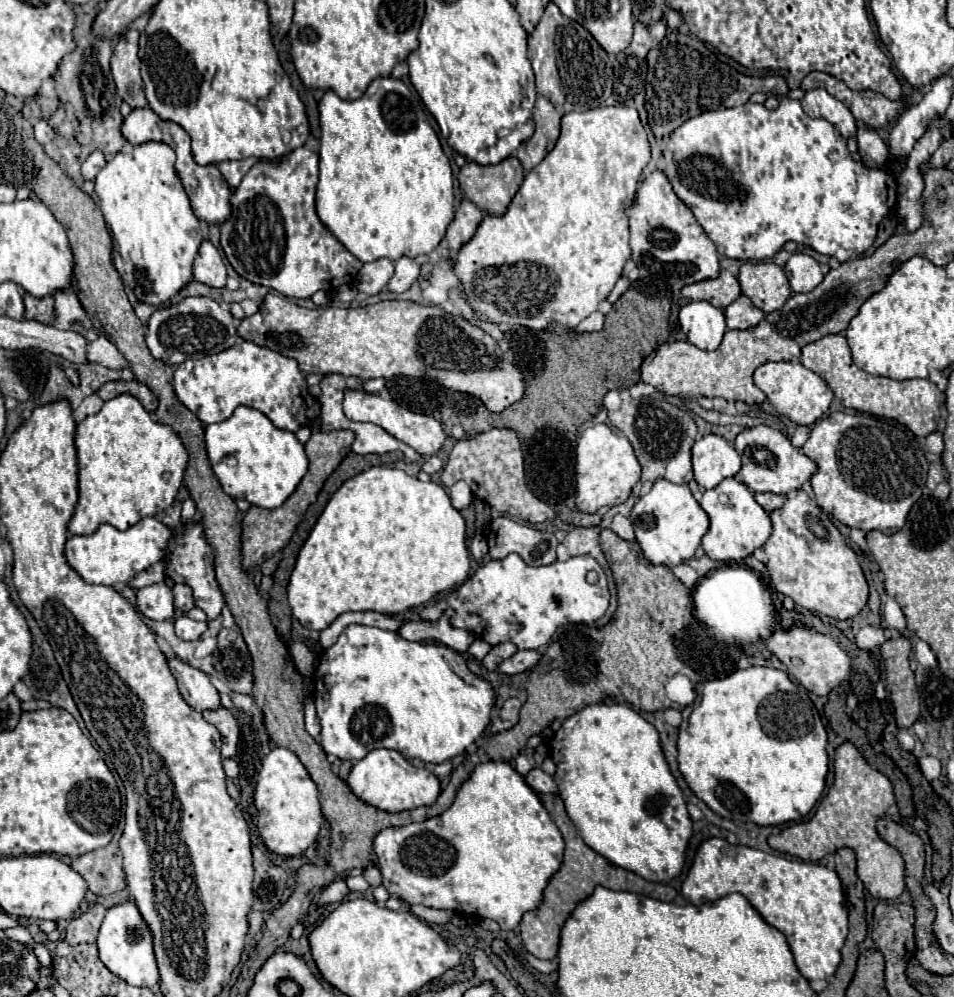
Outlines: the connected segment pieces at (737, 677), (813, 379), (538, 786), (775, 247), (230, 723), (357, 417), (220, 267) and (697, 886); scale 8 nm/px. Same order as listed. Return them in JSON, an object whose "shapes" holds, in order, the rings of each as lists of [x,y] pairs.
{"shapes":[[[[748,667],[748,669],[734,671],[730,677],[724,677],[724,679],[704,681],[702,683],[702,701],[692,711],[690,721],[688,721],[688,729],[680,731],[680,737],[678,737],[678,765],[680,765],[680,773],[682,773],[684,781],[688,783],[688,787],[694,791],[694,795],[698,799],[702,799],[720,817],[734,819],[734,821],[750,821],[750,823],[756,823],[756,825],[784,825],[784,823],[800,821],[802,817],[806,817],[814,809],[814,805],[822,797],[824,787],[826,787],[826,775],[828,775],[828,753],[826,753],[828,735],[826,735],[822,719],[816,713],[818,711],[814,709],[814,703],[810,701],[806,689],[794,685],[790,681],[790,677],[784,671],[778,671],[778,669]]],[[[800,361],[764,363],[754,371],[754,383],[766,393],[766,397],[774,409],[780,415],[788,417],[790,421],[794,421],[796,425],[812,427],[818,419],[822,419],[828,413],[830,403],[834,399],[834,393],[830,391],[826,381],[820,375],[816,375],[814,371],[806,369]]],[[[532,769],[528,775],[526,775],[526,783],[536,791],[536,793],[556,793],[558,795],[558,785],[556,785],[556,781],[550,777],[550,775],[546,775],[542,769]]],[[[782,97],[778,109],[768,111],[764,105],[760,103],[744,103],[740,107],[732,107],[732,109],[716,109],[716,111],[706,111],[698,117],[692,117],[690,121],[684,121],[670,139],[670,145],[664,153],[666,157],[666,177],[670,179],[674,193],[692,209],[692,213],[696,215],[698,223],[702,225],[702,229],[706,231],[706,235],[714,241],[714,245],[718,247],[718,253],[724,257],[732,257],[732,259],[754,259],[754,261],[764,261],[774,257],[774,253],[778,253],[782,249],[782,245],[786,241],[796,241],[800,245],[812,247],[816,253],[828,255],[838,259],[840,263],[850,261],[850,259],[858,259],[866,249],[870,249],[876,241],[878,235],[878,225],[884,217],[888,217],[892,213],[895,214],[897,206],[897,181],[896,175],[892,171],[884,171],[884,169],[868,169],[862,163],[856,163],[848,151],[846,139],[826,121],[826,119],[812,119],[808,117],[802,107],[800,101],[790,99],[790,97]]],[[[220,707],[218,711],[202,713],[202,717],[220,731],[220,735],[222,735],[222,757],[236,757],[240,729],[238,729],[238,723],[232,717],[232,713],[226,711],[224,707]]],[[[362,387],[346,389],[346,393],[344,393],[344,411],[346,411],[346,417],[352,419],[352,421],[370,421],[370,423],[380,425],[384,431],[388,431],[398,441],[410,445],[420,455],[436,455],[440,451],[442,443],[444,443],[444,437],[446,437],[444,431],[442,431],[442,425],[432,415],[414,413],[406,407],[400,407],[394,399],[374,395],[374,393],[366,393]]],[[[204,241],[200,245],[198,257],[194,261],[194,281],[204,283],[208,287],[226,287],[224,261],[210,241]]],[[[708,839],[698,847],[690,873],[686,881],[682,883],[682,895],[692,905],[704,905],[710,901],[718,901],[730,893],[744,895],[750,901],[750,905],[764,917],[766,923],[770,923],[772,927],[776,927],[778,931],[786,935],[790,949],[794,953],[796,965],[808,981],[828,979],[836,973],[836,969],[842,963],[840,951],[848,935],[846,897],[844,897],[844,889],[842,889],[842,883],[836,871],[817,863],[786,859],[777,853],[766,853],[760,849],[744,847],[744,845],[730,845],[724,839]]]]}

